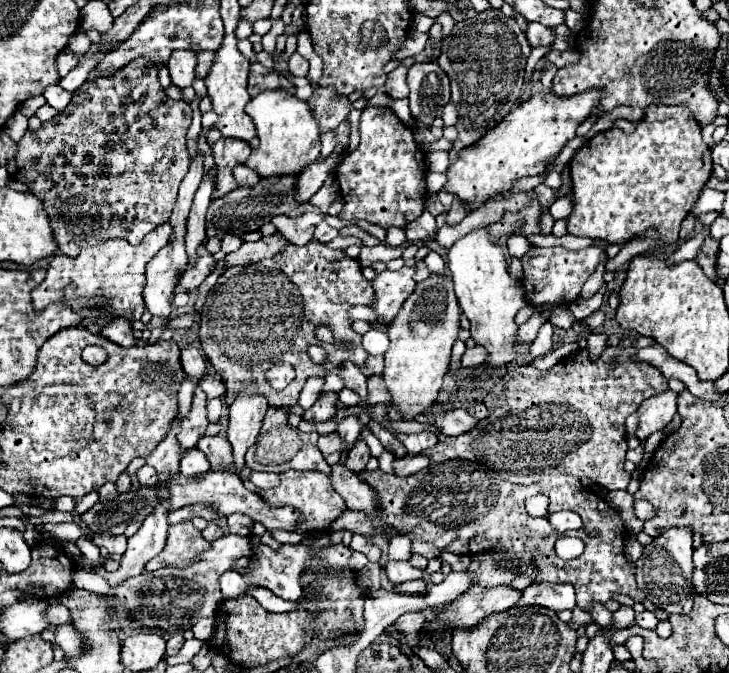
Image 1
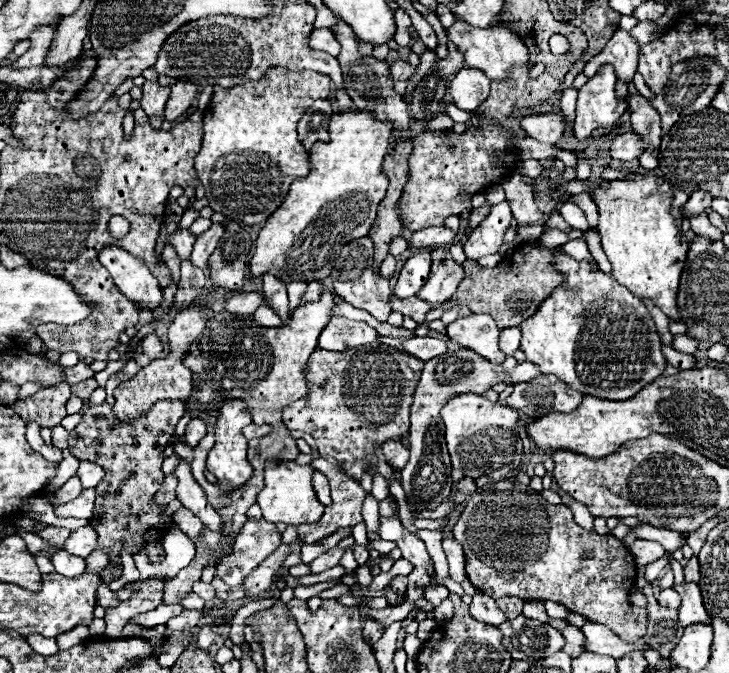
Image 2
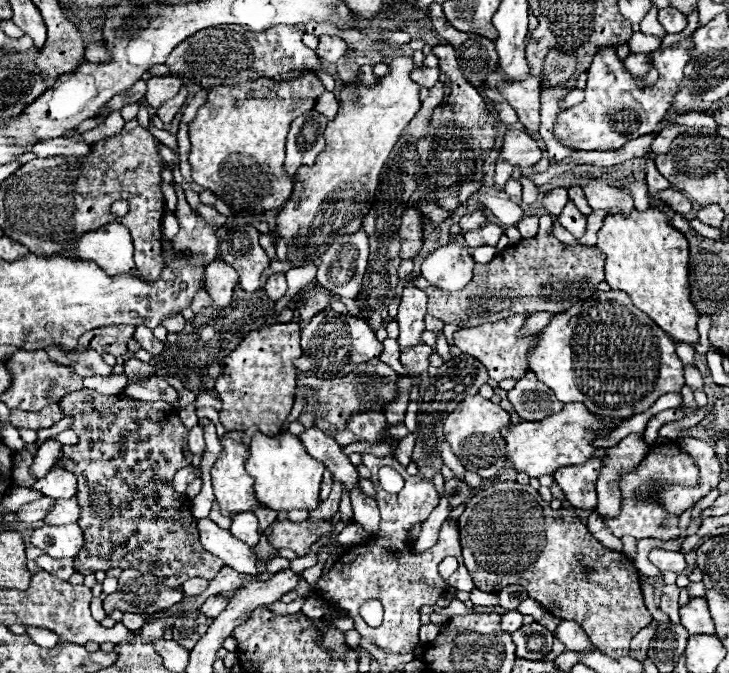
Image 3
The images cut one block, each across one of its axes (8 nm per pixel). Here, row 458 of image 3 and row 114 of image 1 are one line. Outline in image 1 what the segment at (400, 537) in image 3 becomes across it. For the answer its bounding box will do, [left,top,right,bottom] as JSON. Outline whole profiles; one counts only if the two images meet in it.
[336,106,426,228]

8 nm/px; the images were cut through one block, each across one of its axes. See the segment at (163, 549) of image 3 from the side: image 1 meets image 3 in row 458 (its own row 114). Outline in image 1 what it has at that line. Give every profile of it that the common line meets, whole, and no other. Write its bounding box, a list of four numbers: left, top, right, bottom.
[6,58,190,256]

